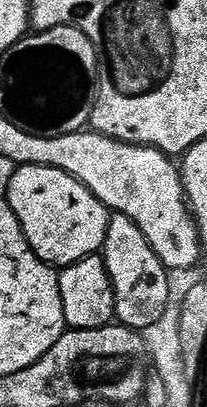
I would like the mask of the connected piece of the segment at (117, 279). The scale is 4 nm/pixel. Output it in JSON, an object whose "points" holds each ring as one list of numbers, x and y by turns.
{"points":[[111,212,108,235,100,254,106,261,108,275,114,292,114,316,117,324,130,329,144,330,156,323,169,302,168,277,166,264,152,251,144,231,128,219,128,215]]}

